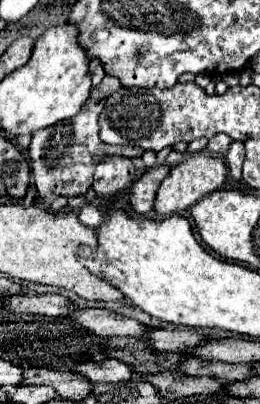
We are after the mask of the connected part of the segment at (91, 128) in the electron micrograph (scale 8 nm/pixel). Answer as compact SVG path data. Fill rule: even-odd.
M106 75L100 85L92 89L92 95L88 103L84 105L84 111L80 111L76 117L56 123L52 127L44 127L36 133L32 133L32 143L30 143L30 163L32 163L32 173L34 173L34 185L38 189L38 195L50 205L56 197L72 197L86 193L88 187L92 185L92 175L94 167L106 157L106 155L124 155L124 157L140 157L144 153L142 147L136 145L108 145L104 143L98 133L98 117L104 109L106 99L118 91L122 85L116 77Z

